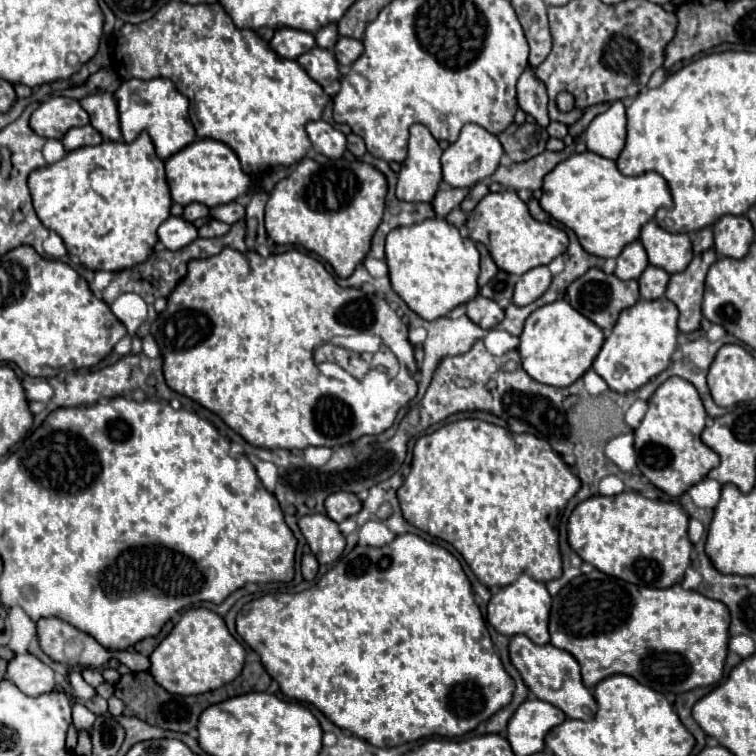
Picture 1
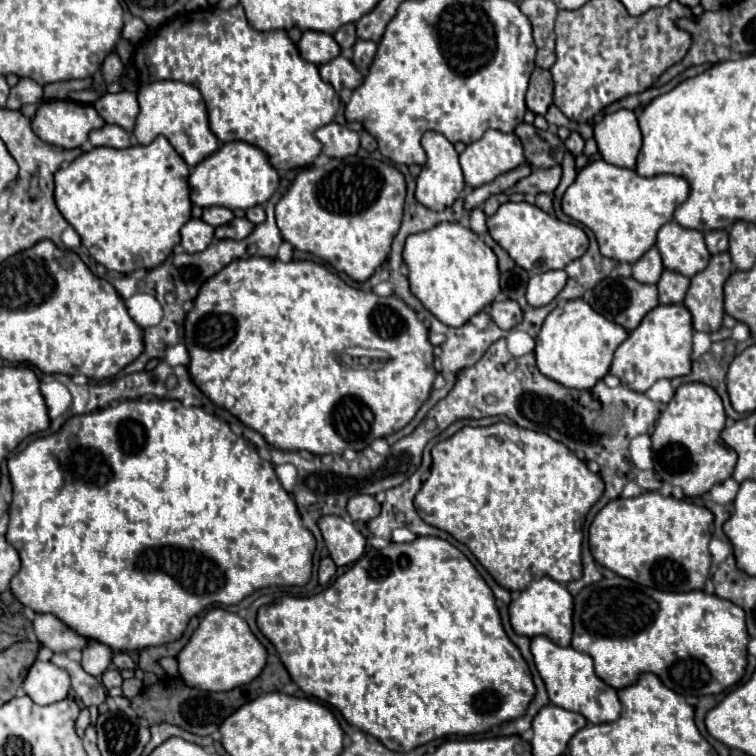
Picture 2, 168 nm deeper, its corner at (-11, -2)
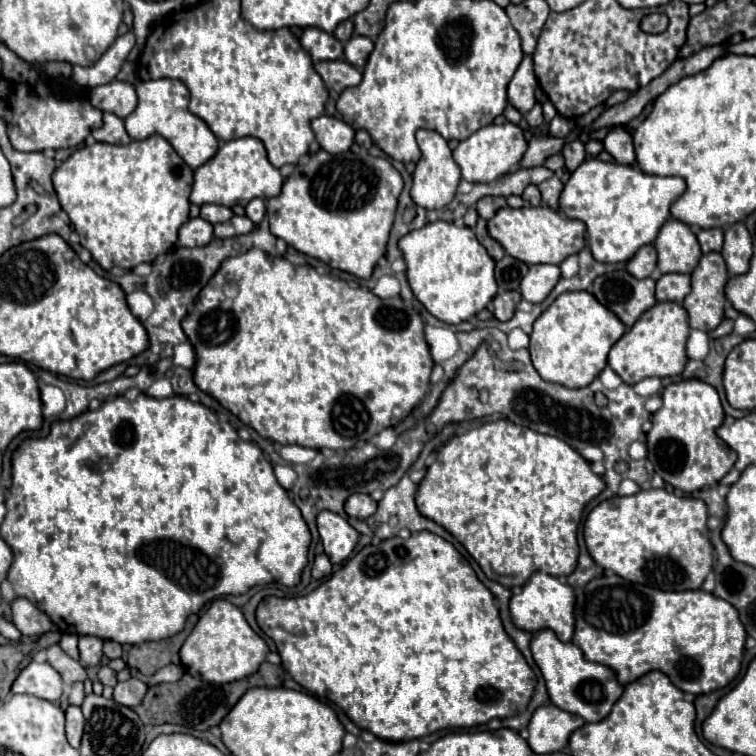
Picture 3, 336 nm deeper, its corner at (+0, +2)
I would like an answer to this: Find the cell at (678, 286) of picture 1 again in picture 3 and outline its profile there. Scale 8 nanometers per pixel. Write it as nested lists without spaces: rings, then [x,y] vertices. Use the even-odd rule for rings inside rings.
[[[719,252],[701,256],[691,274],[691,292],[685,296],[683,306],[689,312],[689,326],[695,330],[711,332],[723,320],[725,284],[729,280],[725,260]]]

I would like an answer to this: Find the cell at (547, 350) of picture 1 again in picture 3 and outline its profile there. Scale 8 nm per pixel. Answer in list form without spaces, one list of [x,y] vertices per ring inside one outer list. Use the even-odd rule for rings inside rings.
[[[565,292],[535,320],[529,352],[543,380],[567,388],[585,388],[607,366],[607,354],[623,334],[625,324],[593,294]]]

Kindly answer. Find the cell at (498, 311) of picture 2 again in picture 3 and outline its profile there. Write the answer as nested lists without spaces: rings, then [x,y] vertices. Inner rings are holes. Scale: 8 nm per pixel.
[[[511,290],[511,292],[503,292],[503,294],[497,294],[493,298],[493,316],[501,322],[509,320],[515,312],[515,306],[521,302],[521,294],[517,290]]]

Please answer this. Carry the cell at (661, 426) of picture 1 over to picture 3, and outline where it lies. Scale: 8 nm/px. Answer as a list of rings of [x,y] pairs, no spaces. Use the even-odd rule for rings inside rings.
[[[681,380],[663,390],[663,406],[653,414],[653,428],[647,434],[649,460],[655,472],[675,490],[695,492],[717,484],[735,464],[737,452],[715,434],[725,418],[717,390],[703,380]]]

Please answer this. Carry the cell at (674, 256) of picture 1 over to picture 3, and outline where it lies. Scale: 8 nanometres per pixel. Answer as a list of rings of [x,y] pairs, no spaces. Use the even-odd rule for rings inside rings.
[[[667,220],[663,224],[655,240],[655,248],[659,254],[657,268],[661,274],[691,274],[701,258],[701,248],[693,230],[679,220]]]

